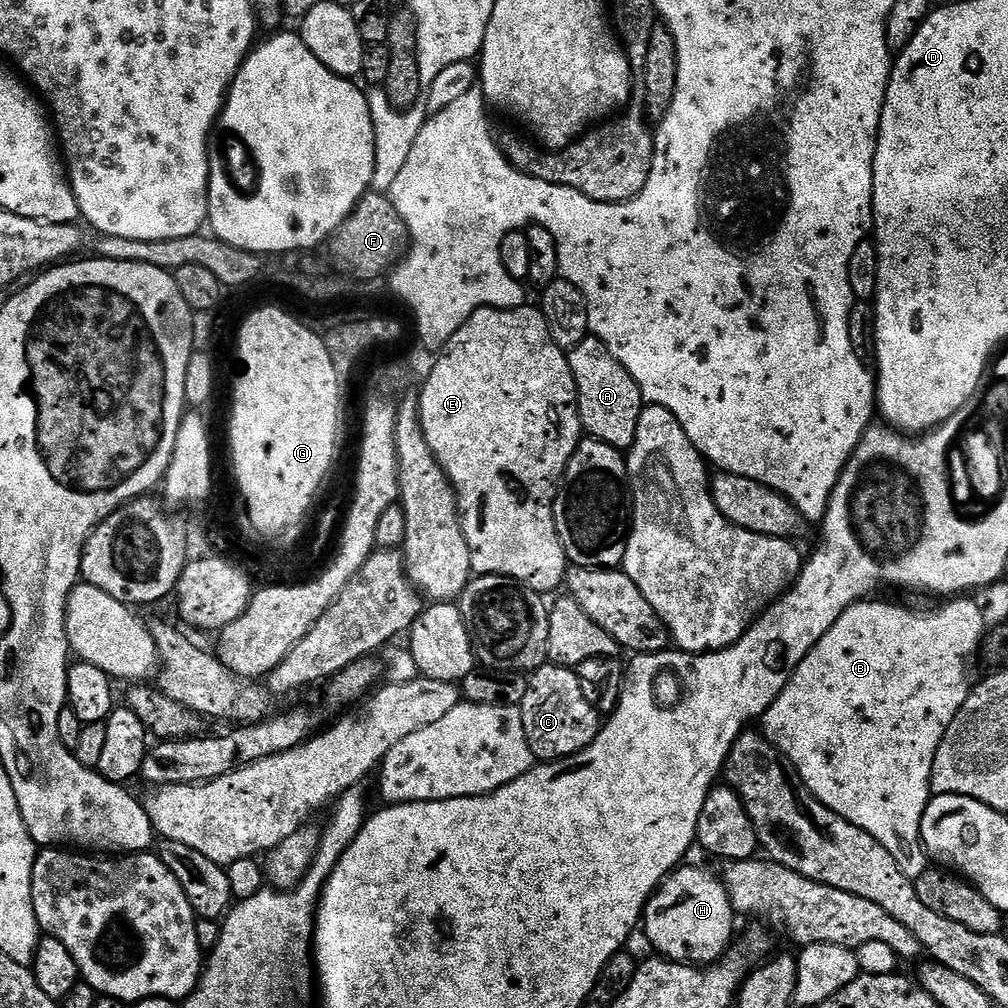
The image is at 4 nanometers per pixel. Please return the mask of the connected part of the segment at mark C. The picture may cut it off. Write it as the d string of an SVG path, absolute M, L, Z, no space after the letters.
M546 663L528 676L526 698L518 706L522 714L522 726L526 730L526 742L530 742L530 750L537 761L547 762L561 760L567 756L578 754L598 735L602 727L601 713L582 694L582 682L576 677L575 671L565 668L563 664Z

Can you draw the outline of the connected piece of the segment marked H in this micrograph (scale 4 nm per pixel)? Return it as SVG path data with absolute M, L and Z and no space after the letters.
M681 866L667 876L656 894L648 899L642 927L653 949L663 959L676 960L679 964L707 966L724 959L733 947L732 919L732 903L723 879L708 868Z

